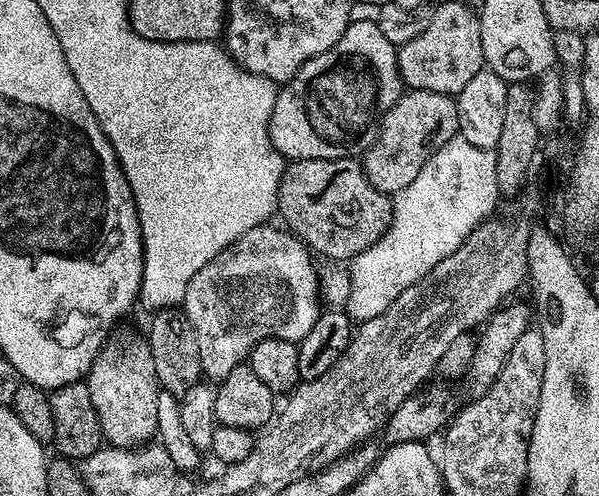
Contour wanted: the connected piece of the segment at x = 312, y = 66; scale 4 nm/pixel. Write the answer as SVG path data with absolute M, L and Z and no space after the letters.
M352 19L345 34L341 34L332 48L301 65L295 77L276 91L273 114L269 118L269 138L288 161L362 157L377 138L383 116L399 101L404 91L403 79L399 77L397 45L381 34L374 19Z

